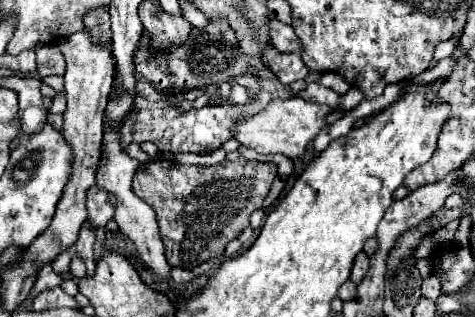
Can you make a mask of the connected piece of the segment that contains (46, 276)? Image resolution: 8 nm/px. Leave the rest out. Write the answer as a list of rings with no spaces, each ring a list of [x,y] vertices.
[[[45,265],[43,269],[41,269],[41,273],[39,273],[39,277],[37,277],[37,281],[35,281],[35,287],[33,287],[33,299],[41,293],[41,291],[45,291],[45,289],[49,289],[49,287],[57,287],[57,285],[61,285],[63,283],[63,279],[51,269],[51,265]]]

